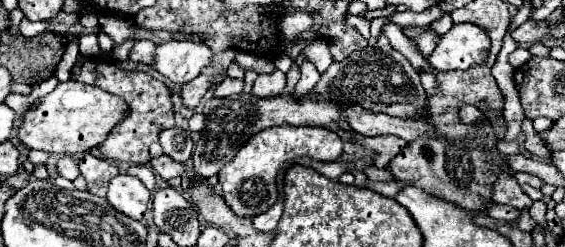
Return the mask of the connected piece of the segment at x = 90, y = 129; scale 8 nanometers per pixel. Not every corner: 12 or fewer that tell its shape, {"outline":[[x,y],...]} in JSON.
{"outline":[[67,80],[33,102],[27,148],[87,152],[123,118],[121,98]]}

